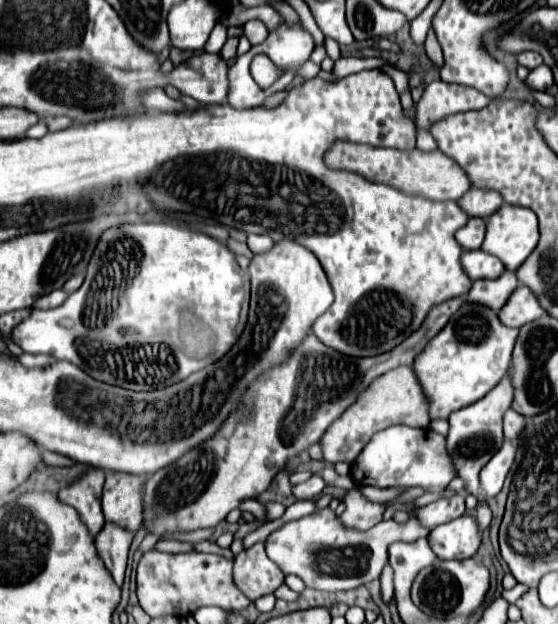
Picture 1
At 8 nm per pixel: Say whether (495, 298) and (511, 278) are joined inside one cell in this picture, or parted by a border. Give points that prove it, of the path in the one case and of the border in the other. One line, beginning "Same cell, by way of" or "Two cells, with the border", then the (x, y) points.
Same cell, by way of (501, 288)

